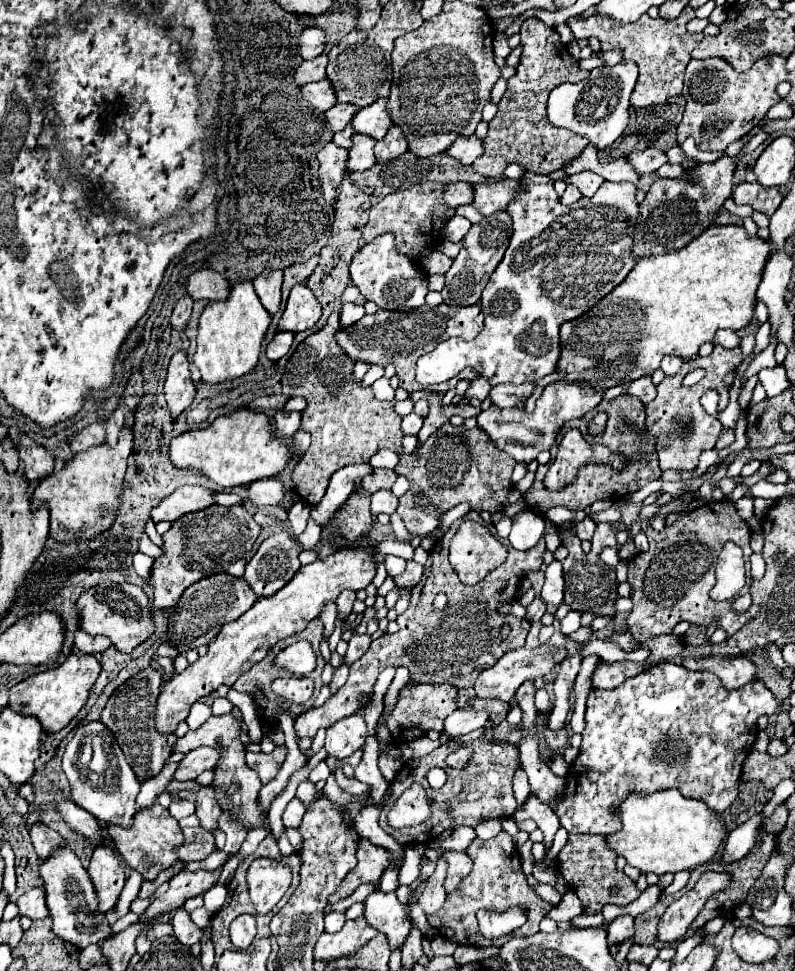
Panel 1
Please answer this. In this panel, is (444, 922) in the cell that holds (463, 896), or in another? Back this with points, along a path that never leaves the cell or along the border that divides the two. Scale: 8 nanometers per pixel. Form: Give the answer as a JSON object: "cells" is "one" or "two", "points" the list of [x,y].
{"cells":"one","points":[[459,910]]}

